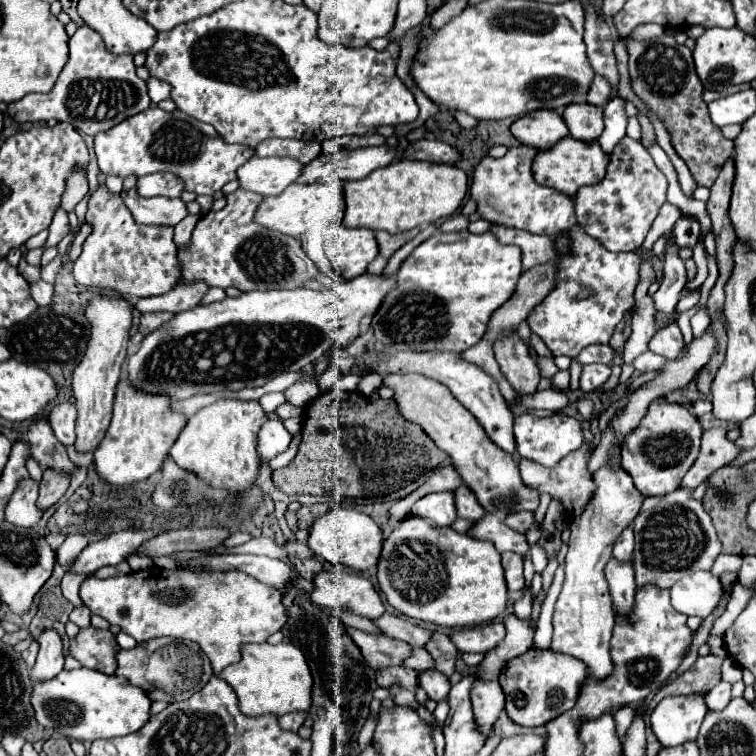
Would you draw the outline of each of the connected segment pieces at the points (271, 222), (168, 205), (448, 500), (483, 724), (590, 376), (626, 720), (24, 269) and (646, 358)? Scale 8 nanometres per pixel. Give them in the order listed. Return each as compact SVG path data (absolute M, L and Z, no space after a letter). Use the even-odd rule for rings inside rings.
M324 181L324 183L292 183L276 197L264 197L254 213L254 223L280 231L284 235L292 235L297 239L306 235L310 243L326 243L324 235L330 225L343 225L340 217L345 212L343 185L345 181ZM340 221L340 222L330 222Z
M130 189L126 195L122 195L124 203L132 211L136 223L140 225L166 225L174 227L178 225L186 215L186 203L182 199L168 199L168 197L136 197L136 191Z
M444 491L444 493L430 493L430 495L422 497L420 501L414 503L412 515L432 519L438 527L452 525L458 519L456 503L454 503L454 493Z
M476 679L470 695L472 695L472 707L474 707L474 717L478 725L486 735L490 735L494 721L504 709L504 693L500 689L500 683Z
M592 363L592 365L584 365L582 367L582 375L580 375L580 389L584 393L594 391L596 387L600 387L610 375L610 367L608 365L600 365L600 363Z
M631 705L619 708L614 713L614 719L616 722L616 734L618 738L623 738L626 731L629 729L634 717L634 709Z
M24 257L20 259L20 263L18 263L18 271L20 271L20 275L28 281L28 283L36 283L36 281L40 281L40 277L42 277L42 267L40 265L28 265L26 261L24 261Z
M646 351L646 353L642 353L640 357L636 357L636 359L634 359L634 369L642 371L642 373L652 373L652 371L664 369L666 361L668 361L668 359L660 357L660 355L652 353L652 351Z

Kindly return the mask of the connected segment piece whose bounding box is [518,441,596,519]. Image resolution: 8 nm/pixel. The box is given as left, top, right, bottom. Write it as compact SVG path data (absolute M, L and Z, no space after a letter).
M584 441L580 449L576 449L574 453L568 453L564 459L560 459L558 465L554 467L544 467L536 461L530 461L530 459L520 459L518 463L518 469L520 469L520 475L522 475L522 481L528 489L534 489L538 493L548 493L554 501L558 501L564 509L564 513L574 519L574 517L580 517L588 505L588 501L592 499L594 491L596 491L596 485L594 485L594 479L592 479L592 473L588 471L588 461L590 461L590 455L592 455L594 447L592 443Z

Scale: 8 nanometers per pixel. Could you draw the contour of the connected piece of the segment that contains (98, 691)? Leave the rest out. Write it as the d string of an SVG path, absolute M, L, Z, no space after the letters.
M80 667L74 671L62 671L54 681L36 683L32 705L40 725L54 729L68 739L96 741L140 731L150 719L152 701L140 687L130 685L124 677Z

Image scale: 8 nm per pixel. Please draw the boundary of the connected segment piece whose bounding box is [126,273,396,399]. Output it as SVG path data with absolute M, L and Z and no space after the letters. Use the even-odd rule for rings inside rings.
M362 273L352 281L334 283L332 289L322 291L308 287L246 291L236 299L226 297L218 303L198 305L174 315L172 321L146 335L138 353L128 359L126 377L146 393L168 393L174 399L226 387L260 387L280 373L300 371L320 361L334 345L348 347L362 335L360 323L364 317L372 317L394 289L394 277ZM200 359L210 359L214 369L196 373Z

